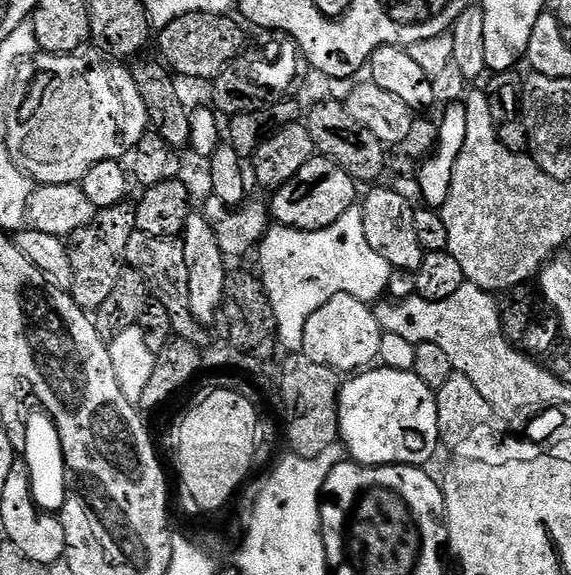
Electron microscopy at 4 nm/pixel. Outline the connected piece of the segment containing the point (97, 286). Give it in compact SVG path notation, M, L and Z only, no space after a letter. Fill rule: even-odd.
M132 202L117 203L114 207L102 207L94 214L93 219L83 229L75 229L75 233L67 236L69 263L73 274L71 294L74 301L86 313L96 313L99 305L107 301L111 289L115 289L115 281L119 281L119 273L127 266L127 241L131 241L131 233L137 230L137 213Z

